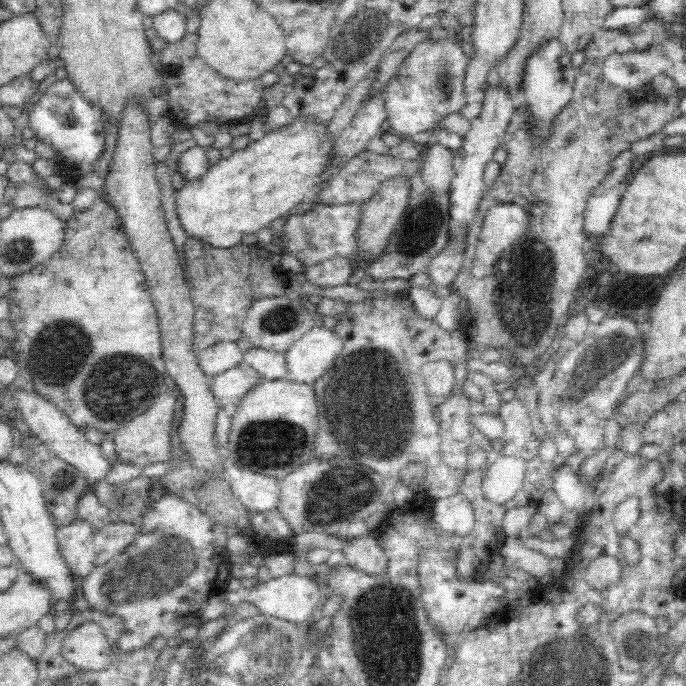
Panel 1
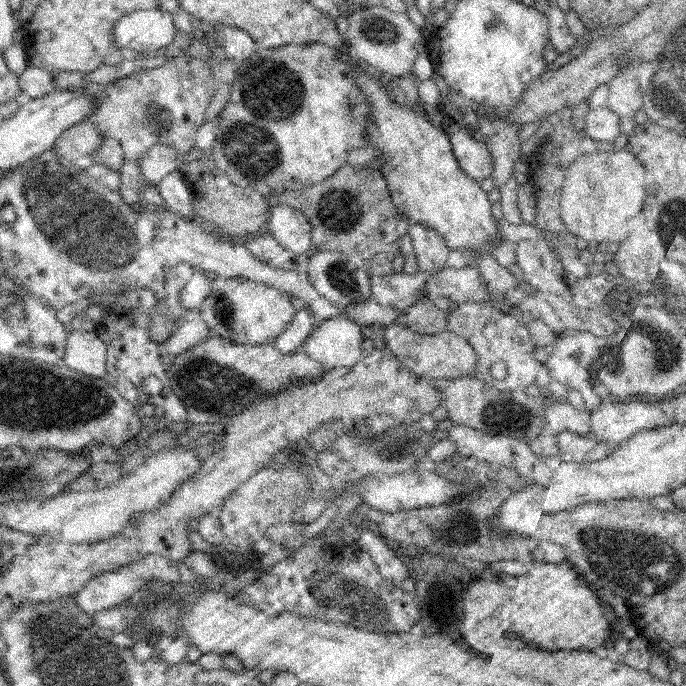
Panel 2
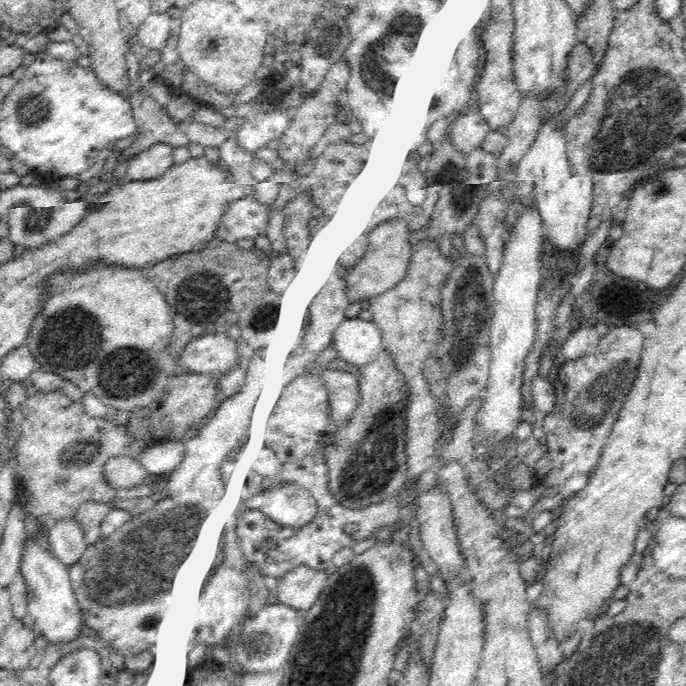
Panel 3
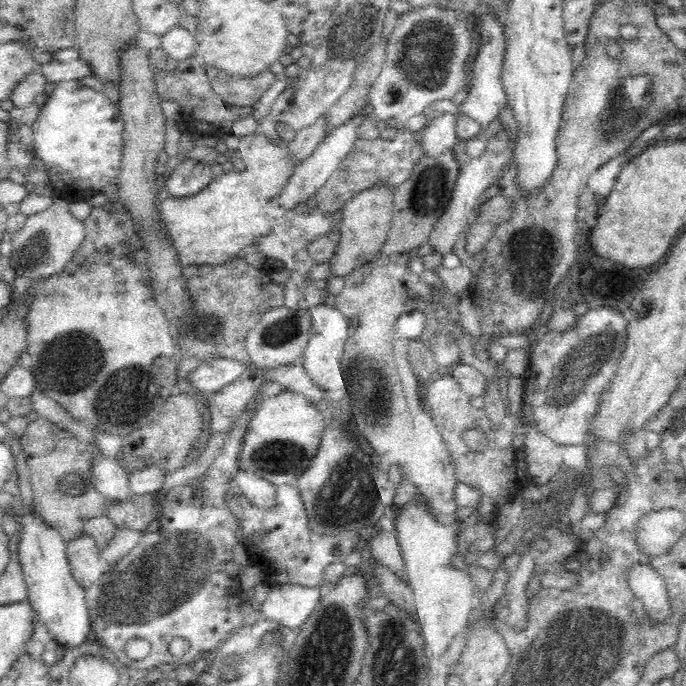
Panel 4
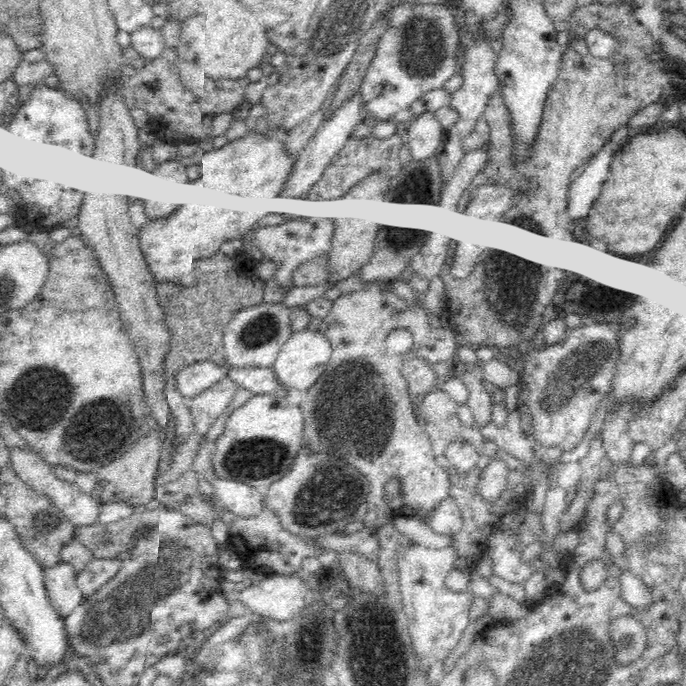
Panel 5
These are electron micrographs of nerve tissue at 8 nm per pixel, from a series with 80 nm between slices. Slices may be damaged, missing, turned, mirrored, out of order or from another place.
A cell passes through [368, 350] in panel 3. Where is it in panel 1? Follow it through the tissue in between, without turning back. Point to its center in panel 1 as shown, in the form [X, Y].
[317, 351]

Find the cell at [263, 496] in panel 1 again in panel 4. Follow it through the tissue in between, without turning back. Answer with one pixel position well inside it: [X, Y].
[261, 491]

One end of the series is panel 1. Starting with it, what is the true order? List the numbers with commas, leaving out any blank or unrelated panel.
1, 5, 4, 2, 3

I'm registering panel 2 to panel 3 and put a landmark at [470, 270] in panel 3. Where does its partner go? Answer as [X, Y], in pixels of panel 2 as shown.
[436, 441]

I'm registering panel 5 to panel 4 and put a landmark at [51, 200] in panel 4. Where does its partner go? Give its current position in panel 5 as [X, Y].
[20, 232]

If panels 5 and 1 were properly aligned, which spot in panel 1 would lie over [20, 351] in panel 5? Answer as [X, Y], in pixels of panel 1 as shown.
[44, 304]

